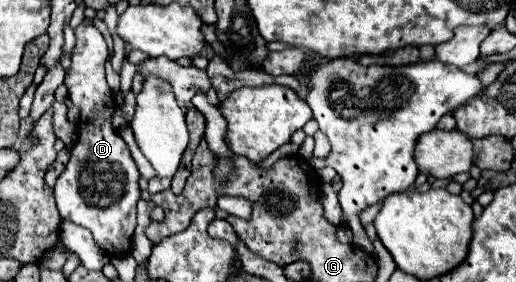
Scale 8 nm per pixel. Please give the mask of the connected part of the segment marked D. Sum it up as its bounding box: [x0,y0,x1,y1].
[54,25,140,255]

